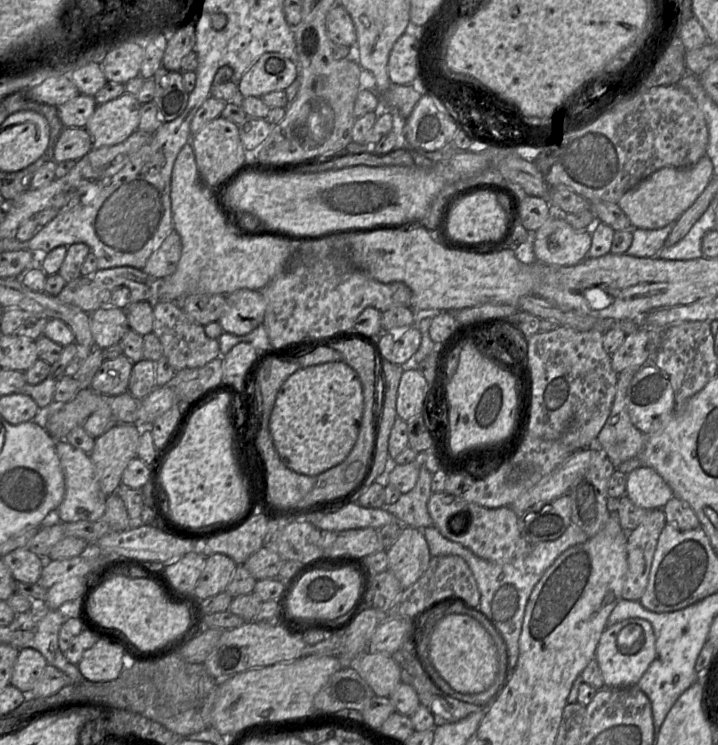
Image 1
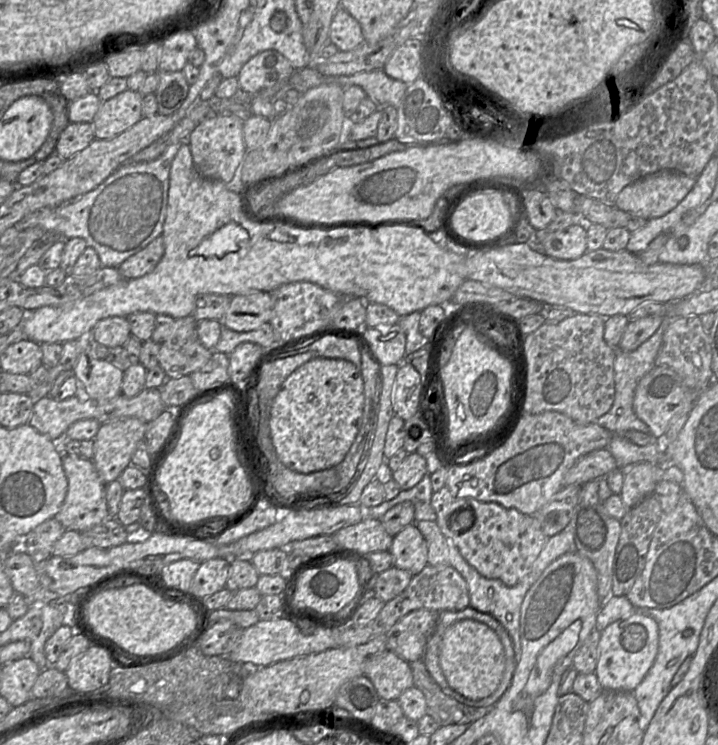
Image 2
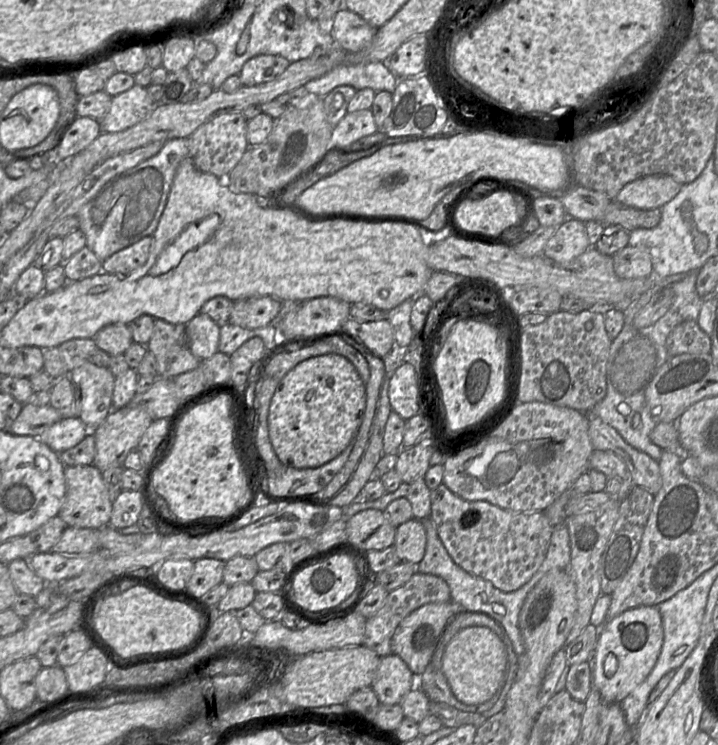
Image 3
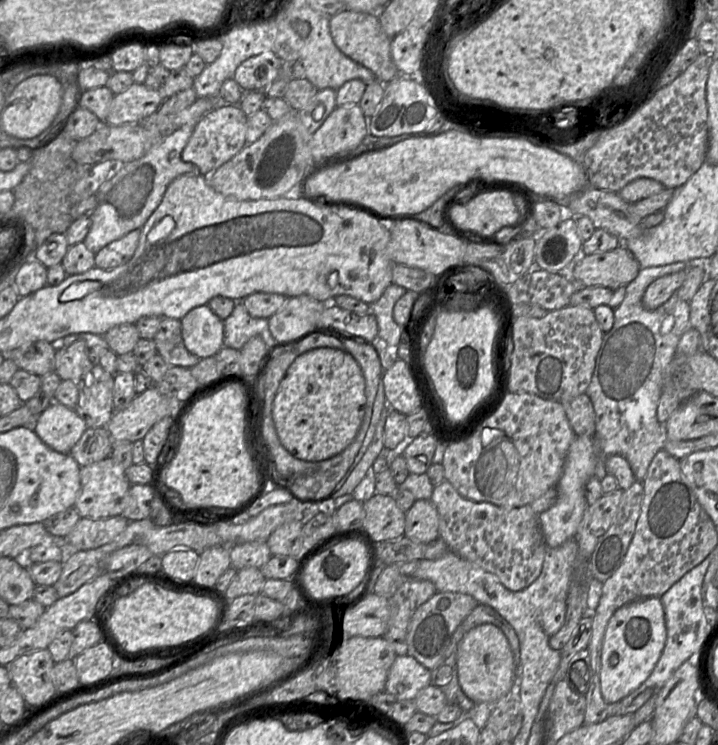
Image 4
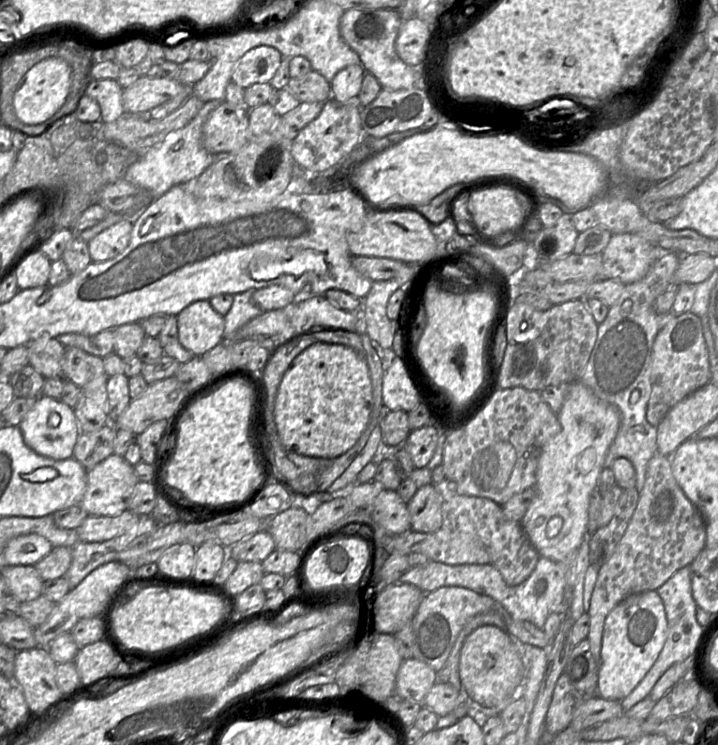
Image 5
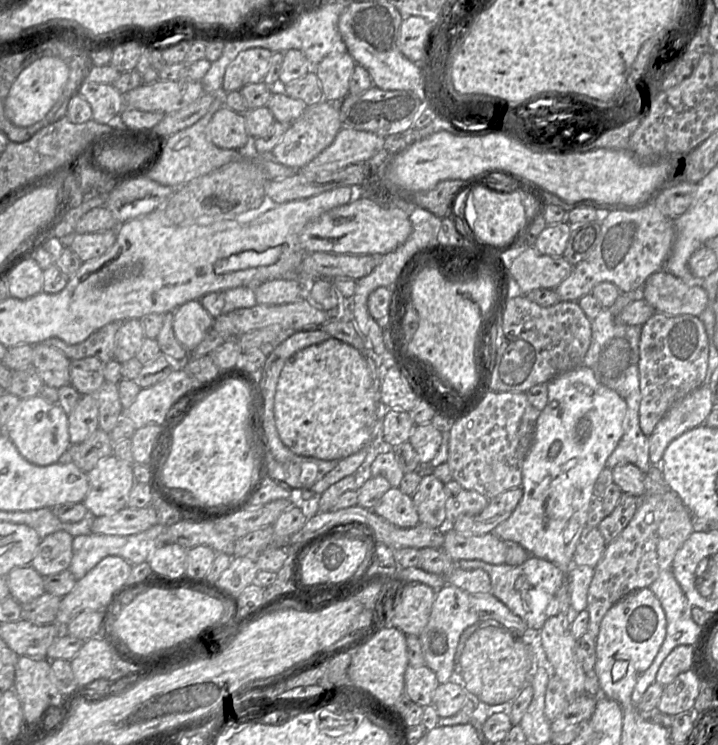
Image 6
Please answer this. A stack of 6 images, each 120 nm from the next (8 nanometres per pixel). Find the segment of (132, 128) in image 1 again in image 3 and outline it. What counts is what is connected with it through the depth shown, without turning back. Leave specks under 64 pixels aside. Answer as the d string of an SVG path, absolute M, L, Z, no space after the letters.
M134 85L112 97L111 106L100 120L103 133L124 131L144 120L153 111L153 102L146 87Z

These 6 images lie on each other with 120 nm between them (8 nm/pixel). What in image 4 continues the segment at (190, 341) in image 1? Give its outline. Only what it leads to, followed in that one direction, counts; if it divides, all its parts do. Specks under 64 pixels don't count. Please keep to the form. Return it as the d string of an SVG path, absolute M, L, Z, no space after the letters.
M162 318L159 330L154 337L157 353L170 367L191 369L200 359L185 347L182 337L181 321L173 318Z

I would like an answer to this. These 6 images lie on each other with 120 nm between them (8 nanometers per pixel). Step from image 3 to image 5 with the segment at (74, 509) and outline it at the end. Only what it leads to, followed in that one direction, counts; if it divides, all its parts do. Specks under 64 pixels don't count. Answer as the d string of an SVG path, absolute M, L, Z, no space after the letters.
M113 453L87 471L87 486L80 504L88 515L115 516L129 508L129 502L138 481L134 466L129 464L124 457Z

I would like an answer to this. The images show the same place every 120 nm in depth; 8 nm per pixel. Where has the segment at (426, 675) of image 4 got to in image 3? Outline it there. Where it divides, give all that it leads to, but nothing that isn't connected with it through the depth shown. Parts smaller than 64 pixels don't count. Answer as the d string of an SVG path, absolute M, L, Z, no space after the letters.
M392 653L380 659L371 687L380 704L395 705L400 704L416 685L415 675L399 656Z

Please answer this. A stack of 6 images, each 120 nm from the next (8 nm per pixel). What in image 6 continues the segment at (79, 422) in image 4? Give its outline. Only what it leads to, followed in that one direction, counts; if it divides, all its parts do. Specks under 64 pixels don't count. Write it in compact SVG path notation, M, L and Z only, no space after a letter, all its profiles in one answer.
M40 395L24 398L12 413L3 433L14 443L20 454L37 466L49 466L67 457L71 440L69 433L69 415L58 403L50 403Z

